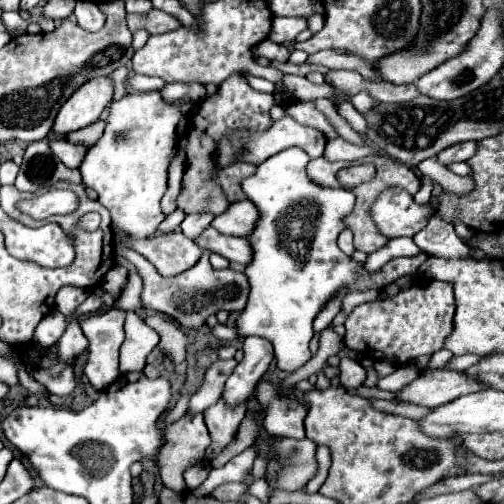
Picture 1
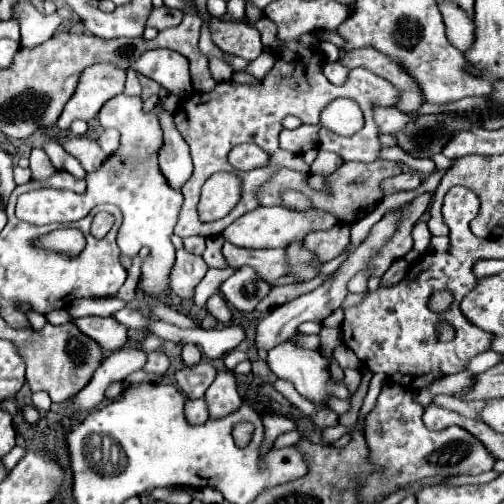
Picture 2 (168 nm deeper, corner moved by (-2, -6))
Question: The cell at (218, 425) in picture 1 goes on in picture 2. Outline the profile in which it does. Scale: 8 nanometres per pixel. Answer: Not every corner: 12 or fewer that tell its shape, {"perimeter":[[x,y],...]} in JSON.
{"perimeter":[[218,372],[204,400],[214,420],[236,412],[236,378]]}

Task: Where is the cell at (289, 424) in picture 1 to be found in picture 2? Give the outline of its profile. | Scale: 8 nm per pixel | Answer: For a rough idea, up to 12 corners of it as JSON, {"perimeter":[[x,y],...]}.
{"perimeter":[[278,414],[262,416],[264,442],[260,456],[266,456],[274,440],[296,424]]}

